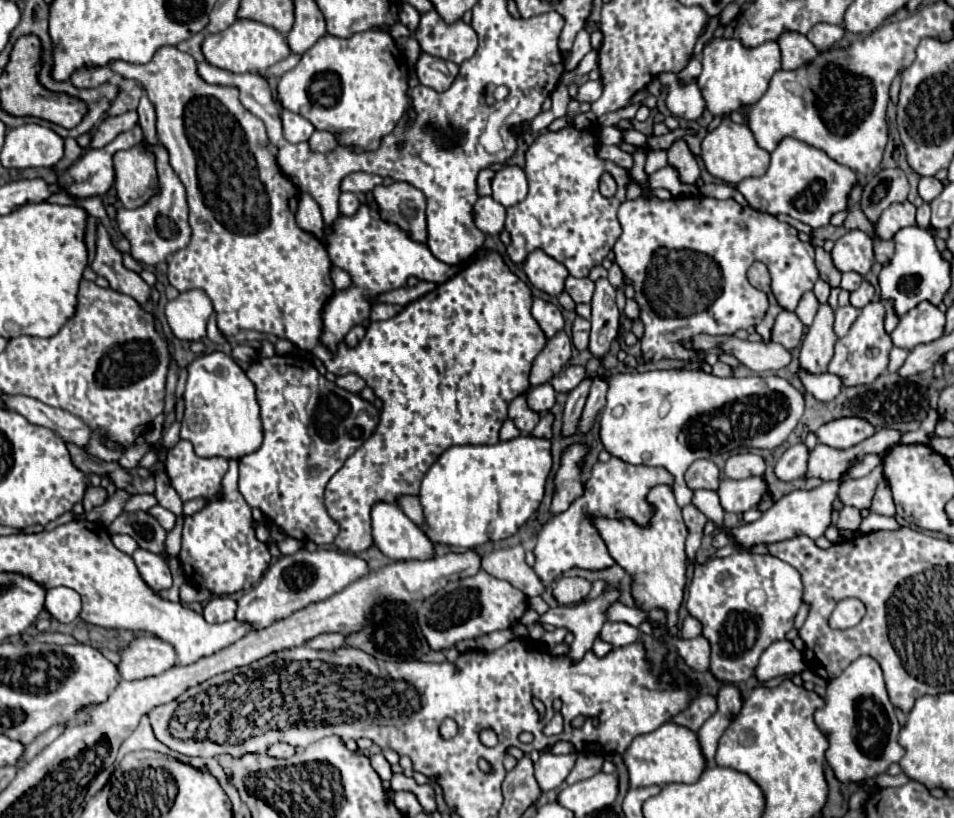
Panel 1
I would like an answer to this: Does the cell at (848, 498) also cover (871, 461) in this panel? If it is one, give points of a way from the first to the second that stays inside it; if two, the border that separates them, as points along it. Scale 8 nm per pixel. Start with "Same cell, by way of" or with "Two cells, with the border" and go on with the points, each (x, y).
Two cells, with the border (844, 479), (863, 478), (864, 476), (870, 474), (870, 472), (872, 472), (872, 470), (874, 470), (874, 468), (878, 466), (879, 463), (882, 462)

